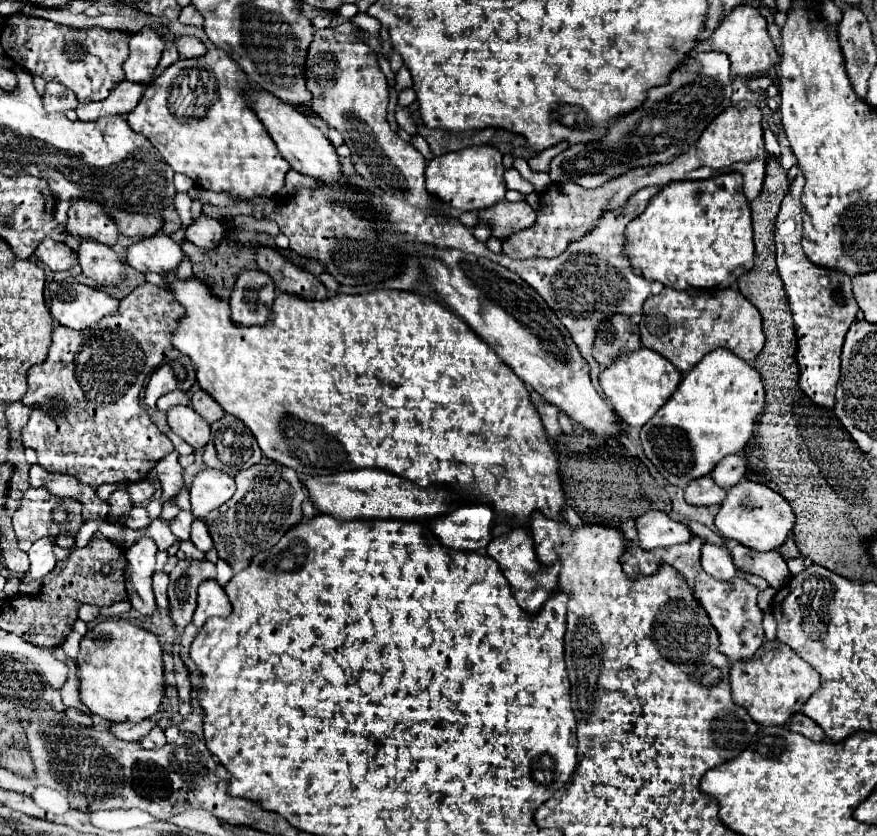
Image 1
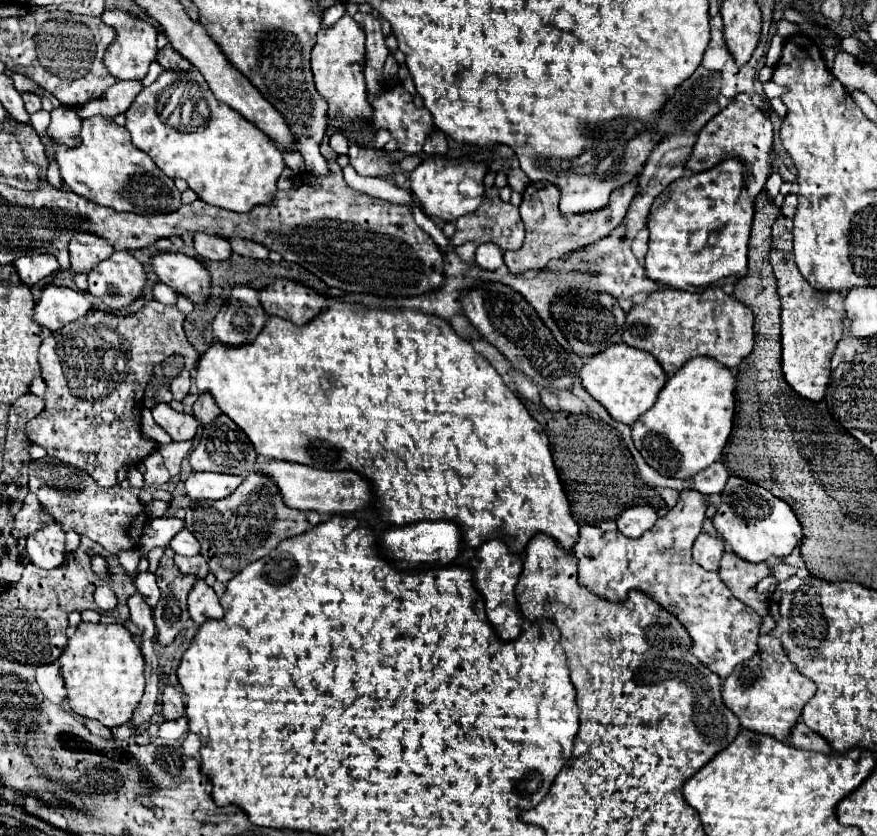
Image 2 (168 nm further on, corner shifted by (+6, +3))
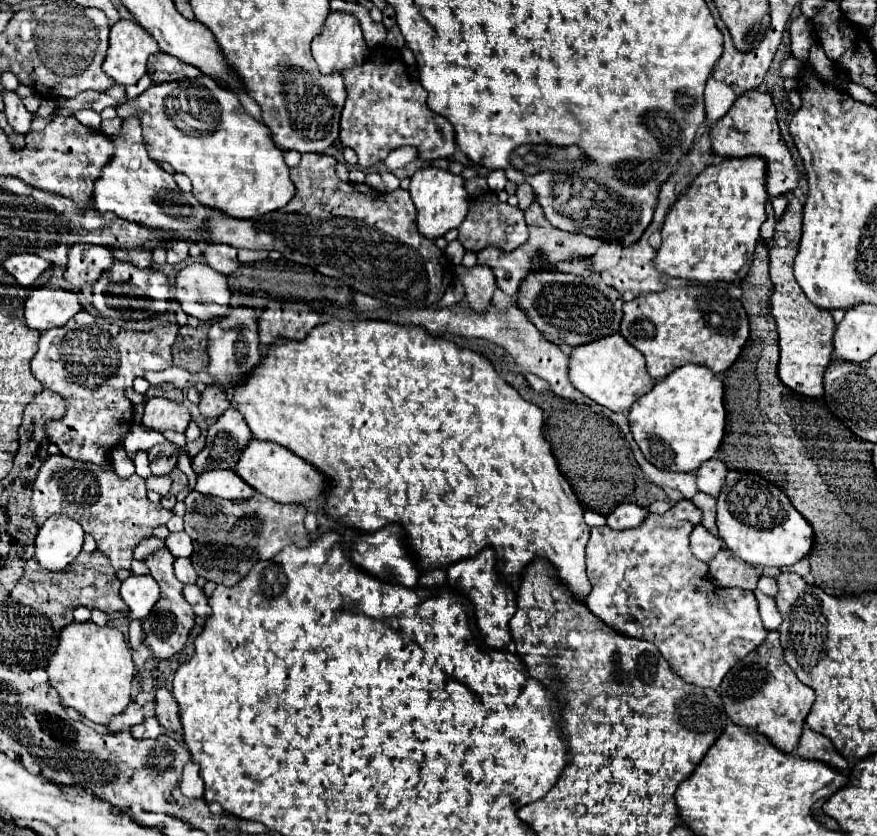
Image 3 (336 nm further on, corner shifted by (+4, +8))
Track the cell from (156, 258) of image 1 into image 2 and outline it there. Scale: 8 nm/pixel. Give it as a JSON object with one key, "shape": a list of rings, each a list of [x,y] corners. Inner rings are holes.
{"shape":[[[157,251],[149,257],[149,263],[159,281],[187,295],[195,305],[201,307],[207,301],[211,277],[197,259],[173,251]]]}

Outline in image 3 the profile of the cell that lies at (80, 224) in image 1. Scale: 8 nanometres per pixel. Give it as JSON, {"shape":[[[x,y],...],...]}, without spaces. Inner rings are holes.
{"shape":[[[75,244],[67,258],[69,262],[65,266],[63,278],[73,284],[75,290],[85,284],[95,284],[95,280],[99,280],[99,276],[111,268],[113,262],[111,250],[95,244]]]}

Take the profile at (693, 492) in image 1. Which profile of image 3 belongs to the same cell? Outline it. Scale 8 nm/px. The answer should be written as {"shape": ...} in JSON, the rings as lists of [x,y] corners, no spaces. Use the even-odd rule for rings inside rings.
{"shape":[[[679,500],[665,514],[649,514],[639,528],[591,528],[585,560],[593,590],[587,598],[587,608],[615,632],[653,642],[683,682],[699,688],[719,688],[725,674],[765,640],[767,630],[763,628],[753,592],[743,588],[717,588],[709,580],[707,564],[691,554],[689,534],[699,522],[701,510],[691,500]]]}

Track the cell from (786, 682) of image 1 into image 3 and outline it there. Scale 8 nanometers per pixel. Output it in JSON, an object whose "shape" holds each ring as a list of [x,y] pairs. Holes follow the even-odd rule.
{"shape":[[[769,632],[765,642],[755,652],[739,660],[739,664],[727,672],[719,686],[719,696],[733,724],[765,736],[785,754],[791,754],[797,748],[805,718],[815,700],[815,692],[799,682],[799,678],[787,666],[783,648],[779,644],[779,632]]]}

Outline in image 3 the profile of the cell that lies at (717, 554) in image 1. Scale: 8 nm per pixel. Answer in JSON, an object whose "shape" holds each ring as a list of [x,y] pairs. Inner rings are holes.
{"shape":[[[697,524],[691,532],[691,552],[695,554],[695,558],[709,562],[719,550],[721,550],[721,540],[713,536],[707,528]]]}

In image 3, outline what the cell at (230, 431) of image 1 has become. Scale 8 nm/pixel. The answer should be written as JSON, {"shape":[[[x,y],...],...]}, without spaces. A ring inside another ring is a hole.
{"shape":[[[227,408],[225,414],[209,428],[207,446],[191,460],[195,474],[215,468],[233,470],[239,460],[239,452],[249,444],[249,440],[251,430],[243,414],[237,408]]]}

